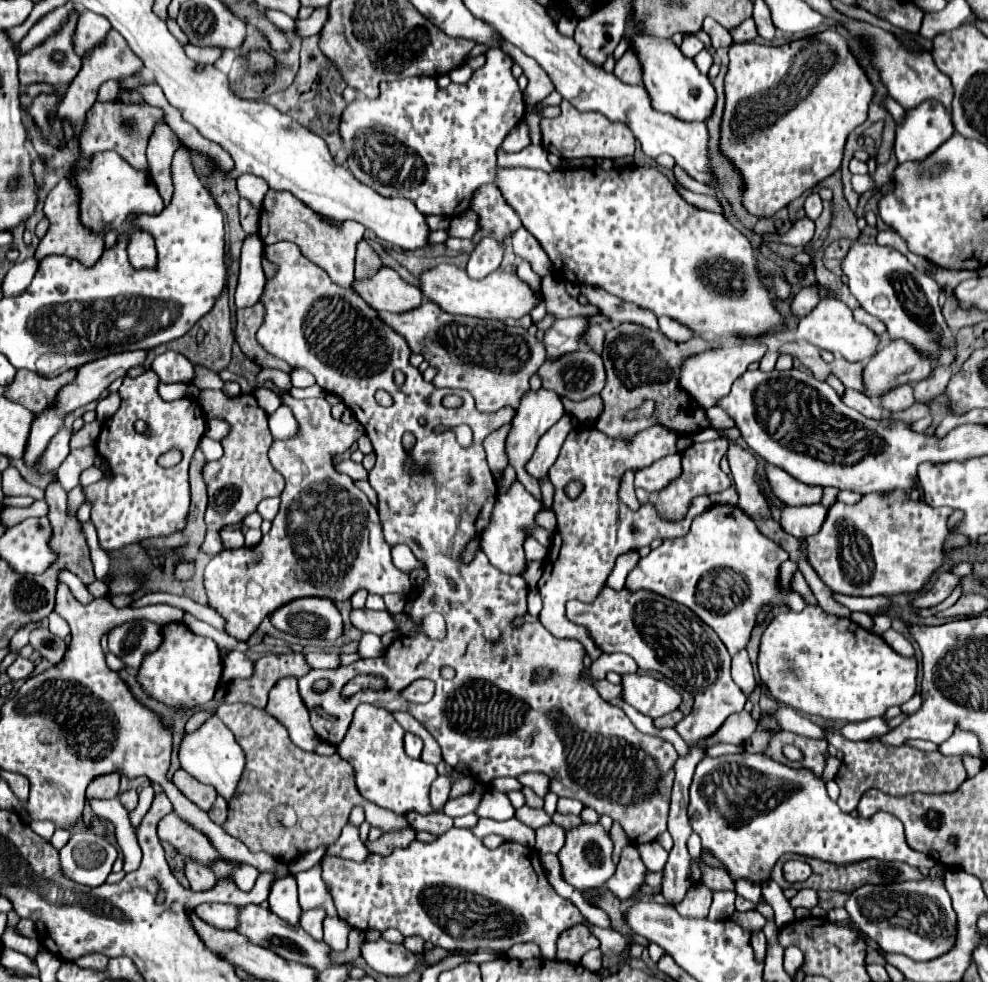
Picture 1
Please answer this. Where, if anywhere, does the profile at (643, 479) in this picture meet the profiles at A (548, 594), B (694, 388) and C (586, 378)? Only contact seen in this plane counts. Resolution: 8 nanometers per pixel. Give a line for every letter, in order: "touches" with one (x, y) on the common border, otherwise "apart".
A: touches (655, 461)
B: apart
C: apart

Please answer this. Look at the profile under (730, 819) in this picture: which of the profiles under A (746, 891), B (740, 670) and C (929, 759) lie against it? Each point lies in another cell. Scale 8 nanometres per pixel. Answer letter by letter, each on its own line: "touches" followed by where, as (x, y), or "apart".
A: touches (749, 880)
B: apart
C: touches (841, 808)

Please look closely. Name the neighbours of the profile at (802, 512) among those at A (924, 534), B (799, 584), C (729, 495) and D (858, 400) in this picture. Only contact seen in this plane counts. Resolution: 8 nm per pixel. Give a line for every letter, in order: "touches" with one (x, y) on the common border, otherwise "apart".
A: touches (821, 526)
B: apart
C: apart
D: apart

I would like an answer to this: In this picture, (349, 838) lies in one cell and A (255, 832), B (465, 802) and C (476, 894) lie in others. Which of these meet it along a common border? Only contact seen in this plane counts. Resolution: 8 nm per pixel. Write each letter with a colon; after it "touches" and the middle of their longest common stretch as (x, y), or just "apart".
A: touches (338, 837)
B: apart
C: touches (347, 858)

